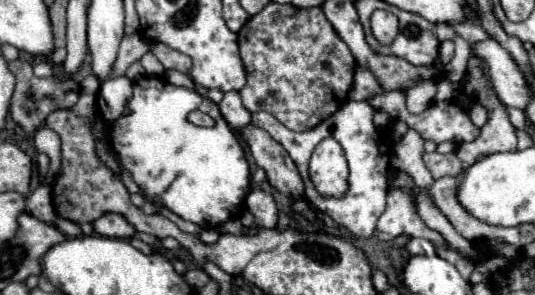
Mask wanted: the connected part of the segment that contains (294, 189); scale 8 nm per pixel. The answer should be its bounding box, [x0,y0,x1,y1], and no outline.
[240,125,304,195]

